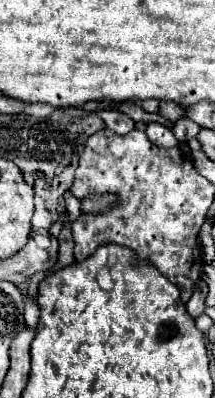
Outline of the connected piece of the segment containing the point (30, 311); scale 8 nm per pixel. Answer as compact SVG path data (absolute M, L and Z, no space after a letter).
M25 301L25 323L27 329L35 329L37 327L37 319L39 319L39 307L35 301Z

